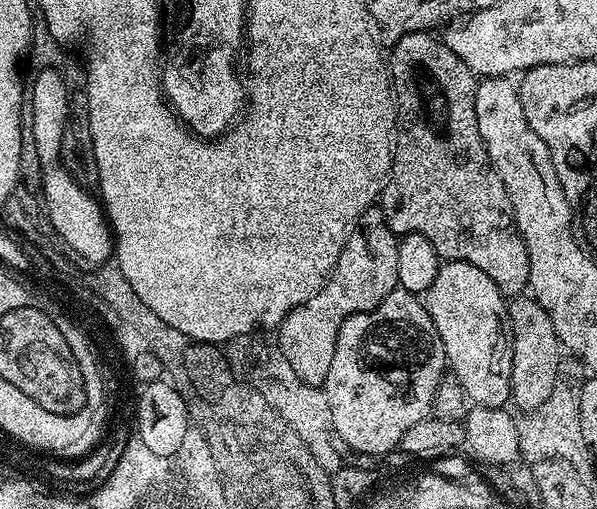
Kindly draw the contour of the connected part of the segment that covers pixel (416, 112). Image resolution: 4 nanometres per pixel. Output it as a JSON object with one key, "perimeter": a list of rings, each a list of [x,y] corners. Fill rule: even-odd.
{"perimeter":[[[431,31],[424,36],[409,36],[400,44],[396,50],[395,60],[396,85],[402,97],[402,130],[406,143],[396,155],[395,176],[391,184],[388,185],[387,195],[384,199],[384,223],[387,224],[391,232],[395,232],[397,237],[409,236],[410,234],[422,234],[422,238],[430,238],[430,246],[434,246],[434,250],[440,255],[441,261],[457,260],[458,262],[470,262],[470,266],[478,266],[478,270],[482,270],[482,274],[486,274],[486,278],[490,278],[490,282],[494,282],[494,286],[498,286],[505,298],[515,298],[528,288],[528,279],[530,278],[530,258],[526,254],[526,246],[524,240],[520,236],[520,231],[516,229],[516,220],[512,216],[512,207],[510,206],[510,198],[506,194],[506,186],[502,186],[502,178],[498,178],[498,174],[494,170],[494,166],[490,162],[490,154],[486,154],[486,146],[482,142],[482,134],[478,134],[478,118],[474,114],[474,98],[476,97],[476,85],[478,78],[470,70],[470,66],[466,66],[466,62],[462,62],[462,58],[458,58],[458,54],[454,54],[454,50],[450,50],[450,46],[446,46],[443,39],[437,38]]]}

